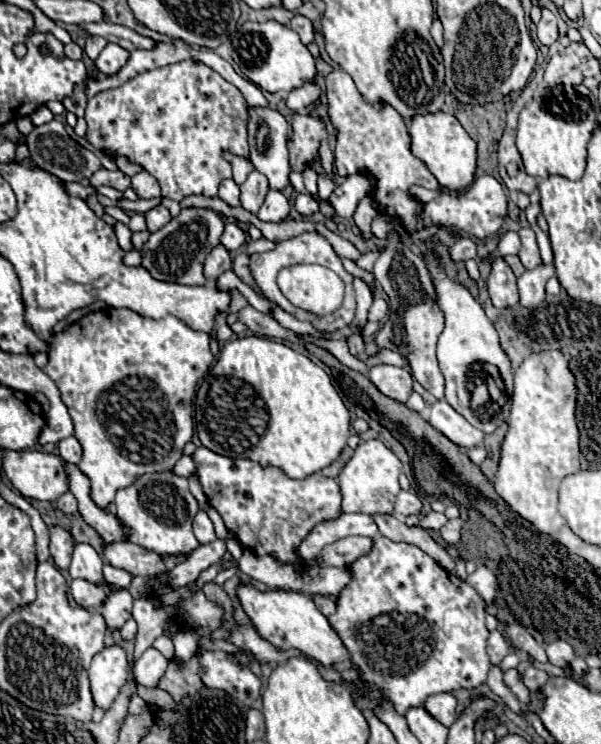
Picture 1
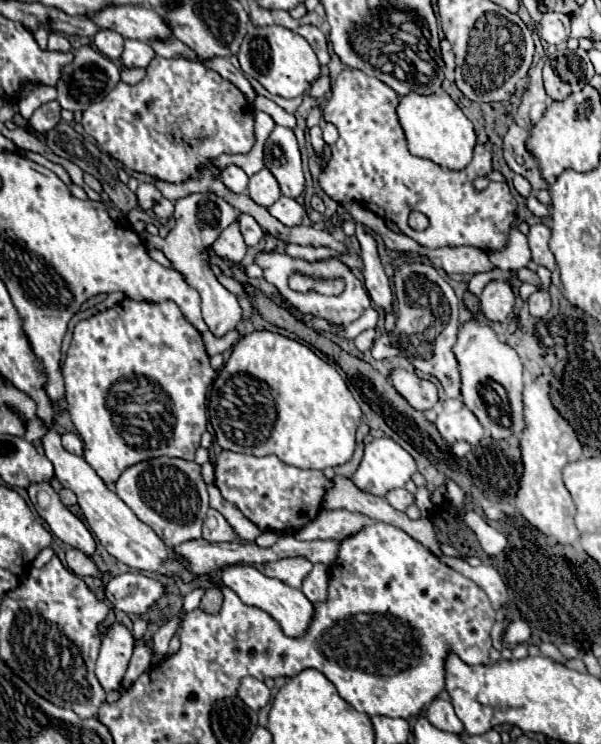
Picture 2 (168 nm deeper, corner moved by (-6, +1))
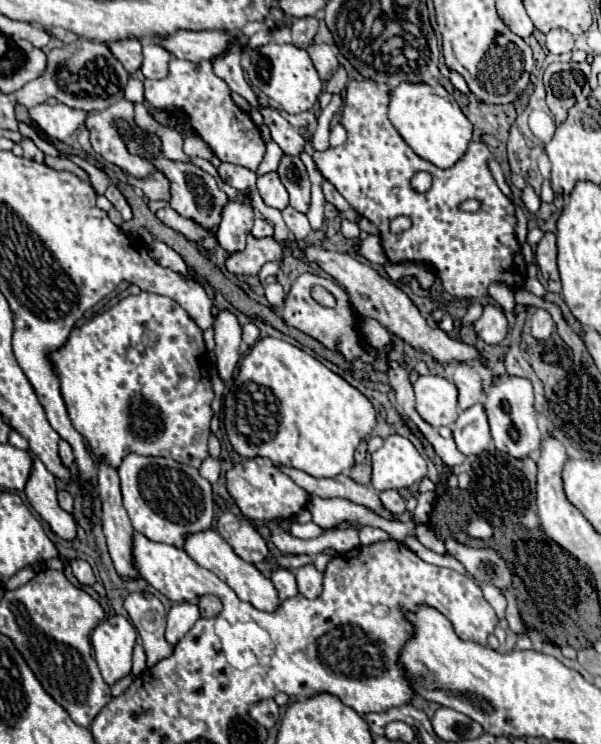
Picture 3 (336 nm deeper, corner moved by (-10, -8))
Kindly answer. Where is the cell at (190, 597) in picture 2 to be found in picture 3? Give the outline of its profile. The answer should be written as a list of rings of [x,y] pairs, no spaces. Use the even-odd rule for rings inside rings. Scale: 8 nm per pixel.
[[[191,602],[175,604],[169,610],[169,616],[167,616],[167,632],[165,632],[167,642],[171,646],[175,646],[191,630],[191,626],[197,620],[199,620],[199,608],[197,608],[197,604],[191,604]]]

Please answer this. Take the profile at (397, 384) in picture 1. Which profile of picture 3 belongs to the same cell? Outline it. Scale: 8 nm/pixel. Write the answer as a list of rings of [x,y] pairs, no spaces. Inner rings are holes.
[[[419,376],[413,384],[415,388],[415,408],[419,416],[433,428],[449,426],[457,420],[457,388],[453,382],[439,376]]]

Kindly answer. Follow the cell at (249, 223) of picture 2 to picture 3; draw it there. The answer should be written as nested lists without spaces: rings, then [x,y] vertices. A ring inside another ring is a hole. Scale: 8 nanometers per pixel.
[[[257,216],[255,222],[253,222],[251,234],[253,234],[255,238],[269,238],[269,236],[273,236],[273,226],[271,226],[263,216]]]

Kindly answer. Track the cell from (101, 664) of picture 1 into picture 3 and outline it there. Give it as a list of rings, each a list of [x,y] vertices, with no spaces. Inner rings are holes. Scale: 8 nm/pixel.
[[[111,616],[93,630],[91,644],[95,650],[95,660],[103,680],[109,686],[131,674],[135,638],[135,626],[123,616]]]

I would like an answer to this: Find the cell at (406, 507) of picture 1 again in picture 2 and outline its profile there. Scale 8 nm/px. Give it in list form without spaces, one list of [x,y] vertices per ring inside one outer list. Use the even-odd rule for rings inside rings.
[[[391,489],[385,499],[399,511],[405,511],[413,503],[413,495],[407,489]]]

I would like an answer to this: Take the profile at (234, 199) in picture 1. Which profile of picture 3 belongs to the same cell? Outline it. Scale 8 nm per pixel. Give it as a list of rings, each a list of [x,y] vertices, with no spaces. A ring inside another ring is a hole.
[[[221,164],[217,168],[219,176],[223,178],[223,182],[227,182],[229,186],[237,188],[237,190],[249,190],[255,186],[255,172],[243,168],[243,166],[235,166],[235,164]]]

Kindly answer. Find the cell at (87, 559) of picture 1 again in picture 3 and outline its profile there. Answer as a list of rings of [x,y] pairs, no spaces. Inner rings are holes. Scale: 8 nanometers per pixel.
[[[39,458],[33,460],[33,470],[25,486],[25,494],[29,504],[35,508],[35,512],[51,526],[51,530],[59,538],[63,540],[77,538],[77,524],[73,516],[65,512],[57,502],[55,476],[43,466],[43,462],[39,462]]]

